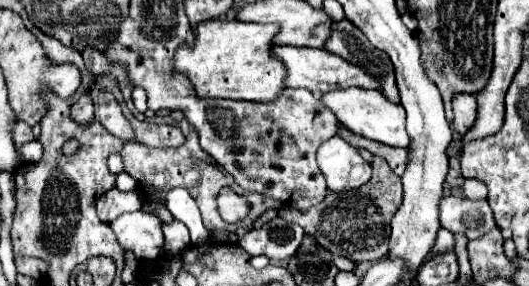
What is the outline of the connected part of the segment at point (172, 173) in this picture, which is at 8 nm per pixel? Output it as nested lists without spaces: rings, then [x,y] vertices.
[[[181,119],[179,121],[179,127],[185,131],[187,139],[181,147],[177,149],[153,149],[153,147],[147,147],[147,145],[141,145],[133,139],[125,139],[123,141],[123,149],[121,149],[121,157],[123,157],[123,163],[125,163],[125,171],[135,177],[137,181],[141,179],[143,183],[151,185],[151,187],[157,187],[157,189],[175,189],[175,187],[183,187],[191,193],[191,197],[197,201],[199,209],[201,209],[201,217],[203,217],[203,225],[207,229],[233,229],[229,223],[225,223],[217,211],[217,195],[223,187],[231,187],[237,195],[245,197],[247,205],[249,205],[249,213],[245,219],[237,221],[235,223],[235,229],[237,227],[243,227],[243,225],[251,225],[253,219],[257,219],[265,209],[281,209],[283,201],[279,203],[279,199],[271,199],[271,197],[263,197],[259,193],[245,193],[233,179],[231,175],[227,175],[211,155],[207,155],[201,145],[199,145],[199,137],[197,137],[197,131],[195,127],[187,121],[187,119]]]

